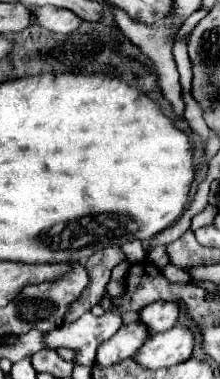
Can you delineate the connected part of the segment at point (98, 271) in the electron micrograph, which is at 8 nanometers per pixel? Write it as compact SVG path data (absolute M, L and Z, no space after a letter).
M118 246L108 248L108 250L102 250L102 252L90 256L90 258L86 260L84 266L86 266L86 272L88 272L88 276L90 276L90 284L86 286L84 294L80 294L80 298L70 306L70 310L66 312L64 322L70 322L70 320L74 322L74 320L78 320L84 312L90 312L90 308L92 308L94 304L100 304L100 298L102 298L104 292L106 292L106 284L108 284L108 280L110 280L112 268L114 268L116 264L124 262L124 260L126 260L126 256L124 256L124 252L122 252Z

